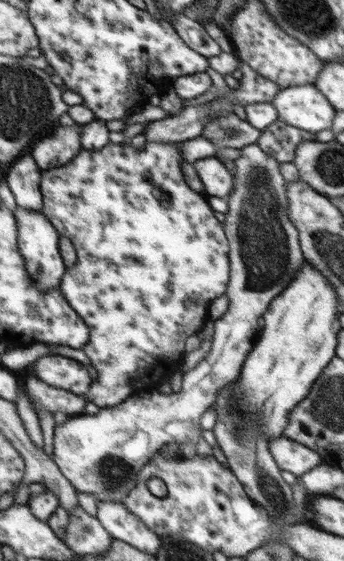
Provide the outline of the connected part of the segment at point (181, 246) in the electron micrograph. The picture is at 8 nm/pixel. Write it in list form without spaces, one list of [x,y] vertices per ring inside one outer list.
[[[109,142],[99,150],[82,149],[69,163],[59,168],[46,170],[40,177],[40,190],[42,193],[41,212],[45,217],[53,217],[53,225],[61,235],[68,237],[74,245],[77,263],[64,273],[60,289],[70,305],[88,324],[91,330],[91,339],[82,350],[91,360],[97,370],[97,379],[93,381],[90,391],[84,395],[87,401],[93,402],[97,407],[111,408],[121,404],[125,399],[138,391],[153,390],[156,386],[164,384],[166,377],[172,377],[181,371],[185,351],[185,340],[196,335],[209,319],[209,305],[216,298],[226,293],[230,278],[230,247],[224,227],[217,220],[215,212],[209,206],[205,194],[193,191],[181,173],[181,165],[187,163],[180,154],[179,142],[157,143],[146,142],[141,150],[130,143],[114,144]]]

